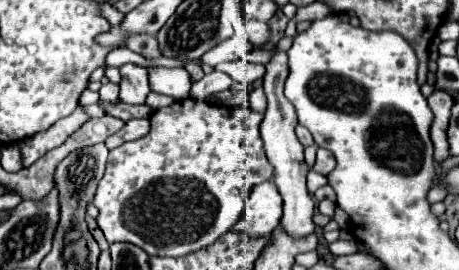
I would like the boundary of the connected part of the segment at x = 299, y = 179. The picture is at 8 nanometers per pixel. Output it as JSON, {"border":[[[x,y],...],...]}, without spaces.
{"border":[[[274,50],[270,62],[266,64],[266,74],[262,78],[264,94],[268,98],[268,108],[266,108],[264,120],[260,124],[260,134],[262,134],[262,140],[264,140],[266,156],[268,156],[270,164],[274,166],[274,184],[284,198],[284,214],[282,214],[282,220],[280,220],[280,228],[290,238],[300,240],[300,238],[308,238],[316,230],[316,224],[312,220],[314,200],[312,200],[312,196],[308,194],[308,188],[306,188],[306,176],[310,172],[310,166],[304,160],[304,146],[298,142],[298,138],[294,134],[294,126],[298,122],[296,114],[294,114],[294,106],[284,96],[286,74],[288,74],[288,56],[286,56],[284,50]]]}

